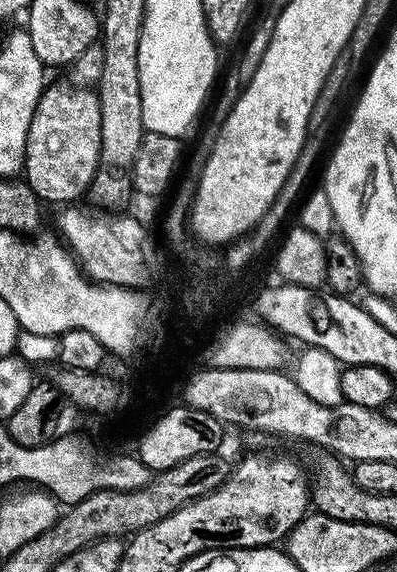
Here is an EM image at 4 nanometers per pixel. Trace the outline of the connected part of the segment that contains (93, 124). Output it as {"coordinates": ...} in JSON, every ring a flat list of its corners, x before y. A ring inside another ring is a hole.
{"coordinates":[[48,85,37,105,29,132,23,176,44,203,71,204,88,193,98,166,101,144,101,110,96,91,89,88]]}

